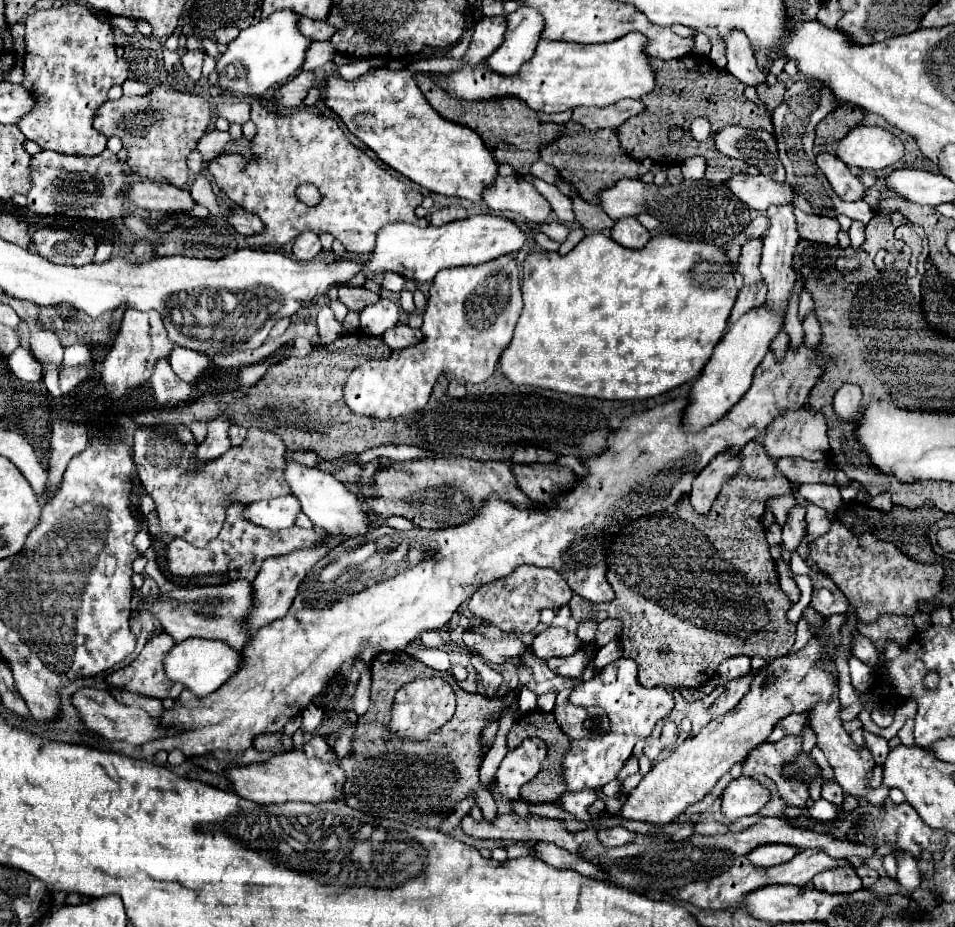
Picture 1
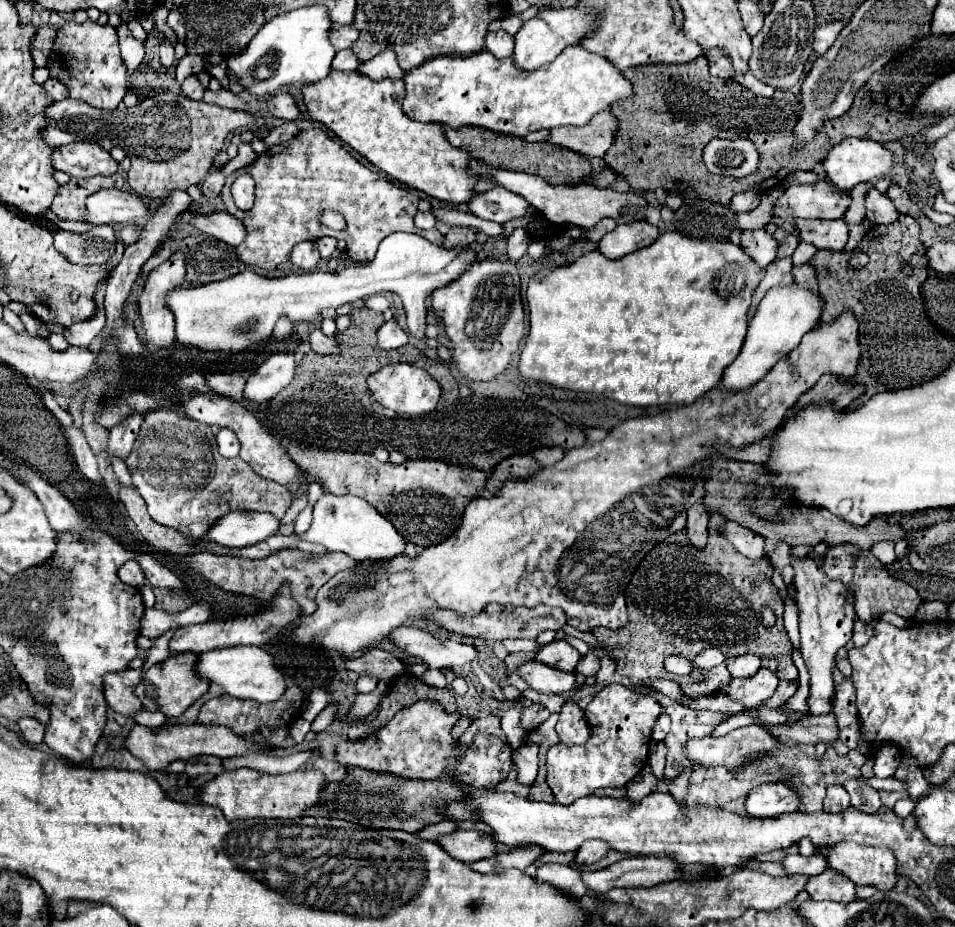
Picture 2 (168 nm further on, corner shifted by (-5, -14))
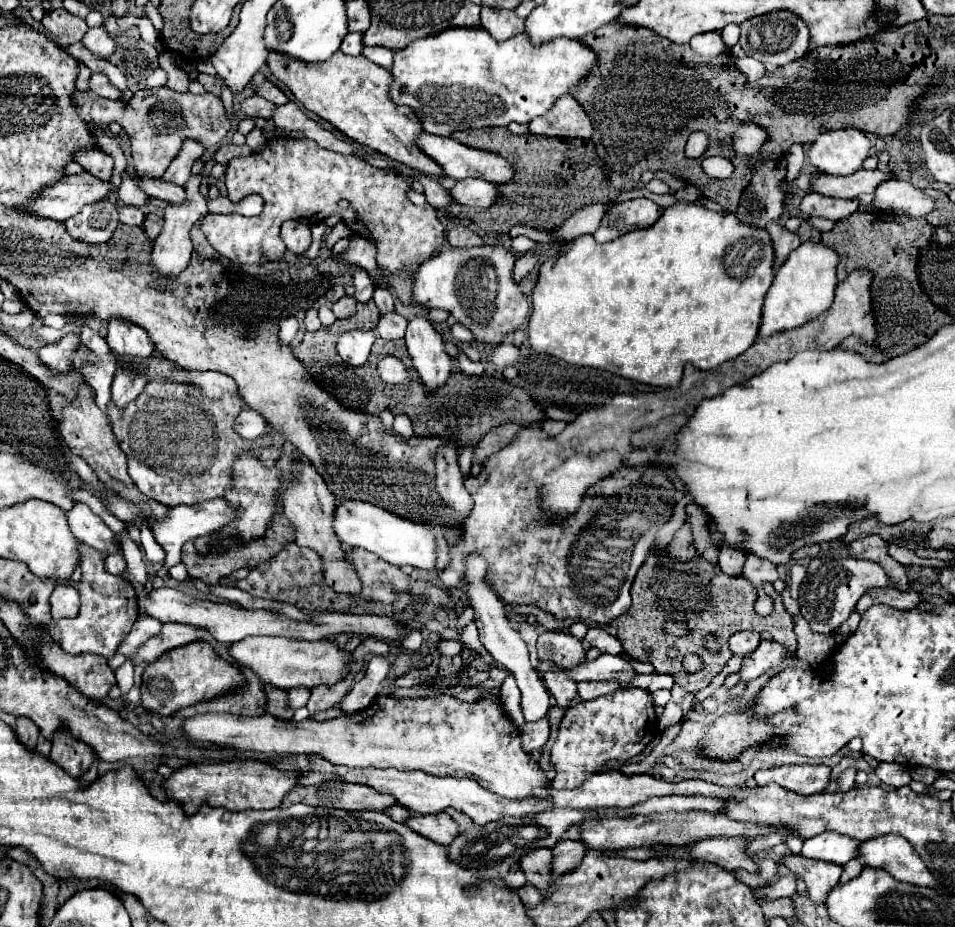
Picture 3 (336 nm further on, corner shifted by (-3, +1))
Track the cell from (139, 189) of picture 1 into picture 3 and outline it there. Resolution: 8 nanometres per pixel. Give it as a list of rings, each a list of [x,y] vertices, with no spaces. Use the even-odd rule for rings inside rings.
[[[89,171],[79,175],[63,175],[59,181],[43,185],[39,193],[15,209],[35,215],[35,217],[49,217],[55,221],[65,221],[77,215],[83,205],[95,203],[107,197],[111,183],[97,181]]]

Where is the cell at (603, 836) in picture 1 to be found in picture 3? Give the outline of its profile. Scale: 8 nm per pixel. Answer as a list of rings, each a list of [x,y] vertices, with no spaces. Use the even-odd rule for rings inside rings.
[[[559,841],[553,847],[553,861],[551,861],[553,877],[559,877],[569,869],[575,869],[583,853],[585,853],[585,847],[581,847],[579,841]]]

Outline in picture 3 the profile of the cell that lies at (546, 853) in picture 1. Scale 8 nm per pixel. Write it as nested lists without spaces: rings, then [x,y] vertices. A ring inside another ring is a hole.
[[[713,839],[713,841],[697,841],[693,843],[691,855],[693,859],[707,859],[711,863],[717,863],[723,869],[729,871],[759,871],[757,863],[751,861],[753,855],[745,853],[747,841],[745,839]]]

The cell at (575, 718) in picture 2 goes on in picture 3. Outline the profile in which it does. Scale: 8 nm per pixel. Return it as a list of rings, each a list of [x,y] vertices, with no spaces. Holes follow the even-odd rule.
[[[545,673],[543,675],[543,681],[545,681],[545,687],[547,691],[555,697],[557,705],[561,709],[567,709],[567,705],[575,699],[577,695],[577,685],[575,681],[565,675],[565,673]]]

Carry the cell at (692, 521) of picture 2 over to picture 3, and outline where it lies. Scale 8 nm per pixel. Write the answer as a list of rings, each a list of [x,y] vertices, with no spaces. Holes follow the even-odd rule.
[[[687,521],[673,537],[673,541],[667,547],[667,555],[671,561],[689,561],[695,557],[693,547],[693,535],[691,535],[691,523]]]

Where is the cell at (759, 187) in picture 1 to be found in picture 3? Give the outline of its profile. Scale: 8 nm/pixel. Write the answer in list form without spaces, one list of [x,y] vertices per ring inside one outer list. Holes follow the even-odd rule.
[[[859,169],[851,175],[845,177],[829,177],[823,173],[817,173],[815,183],[813,183],[813,191],[823,193],[823,195],[831,195],[831,197],[841,197],[841,199],[851,199],[857,197],[861,193],[873,193],[877,189],[879,183],[897,177],[897,173],[881,173],[879,169],[875,171],[867,171],[867,169]]]

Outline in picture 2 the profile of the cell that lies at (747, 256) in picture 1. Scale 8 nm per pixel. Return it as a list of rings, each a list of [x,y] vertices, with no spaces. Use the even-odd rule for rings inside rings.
[[[745,230],[741,236],[741,248],[755,262],[755,266],[765,268],[775,260],[777,240],[765,230]]]

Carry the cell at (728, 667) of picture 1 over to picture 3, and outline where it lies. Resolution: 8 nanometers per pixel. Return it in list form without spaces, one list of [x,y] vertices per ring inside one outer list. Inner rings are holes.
[[[739,631],[739,633],[733,633],[731,639],[729,639],[729,647],[735,655],[749,655],[757,649],[761,641],[761,635],[757,631]]]

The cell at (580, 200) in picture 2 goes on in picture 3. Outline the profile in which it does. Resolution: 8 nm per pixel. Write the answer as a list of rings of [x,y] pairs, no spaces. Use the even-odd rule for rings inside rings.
[[[419,133],[415,137],[415,145],[427,155],[431,157],[437,165],[441,165],[443,173],[451,179],[465,179],[465,177],[479,177],[491,183],[505,183],[509,181],[509,177],[513,177],[513,169],[509,169],[509,165],[505,165],[505,161],[501,161],[501,157],[497,157],[497,153],[481,153],[479,149],[469,149],[467,145],[457,143],[451,137],[437,137],[437,135],[429,135],[429,133]]]

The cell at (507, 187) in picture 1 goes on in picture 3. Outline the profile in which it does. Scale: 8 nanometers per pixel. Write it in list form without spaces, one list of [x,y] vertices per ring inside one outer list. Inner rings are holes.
[[[467,177],[457,181],[455,187],[449,189],[453,201],[469,207],[483,207],[487,209],[497,199],[497,185],[489,181],[481,181],[475,177]]]

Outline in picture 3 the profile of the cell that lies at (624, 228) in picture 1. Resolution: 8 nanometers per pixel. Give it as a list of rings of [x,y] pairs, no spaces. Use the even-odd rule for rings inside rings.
[[[629,199],[615,203],[603,217],[599,229],[595,231],[595,239],[599,243],[613,241],[633,229],[647,229],[659,217],[663,209],[649,199]]]

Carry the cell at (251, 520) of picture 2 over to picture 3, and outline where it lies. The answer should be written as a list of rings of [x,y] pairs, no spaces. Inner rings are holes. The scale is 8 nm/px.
[[[221,497],[217,499],[211,499],[211,501],[199,501],[195,505],[175,505],[171,507],[171,511],[157,523],[151,525],[151,533],[155,537],[155,541],[163,547],[165,551],[165,562],[168,566],[177,565],[181,559],[179,559],[179,551],[183,549],[183,545],[195,537],[201,537],[201,535],[211,535],[213,531],[221,529],[223,525],[227,525],[231,519],[235,517],[233,509],[223,503]]]

